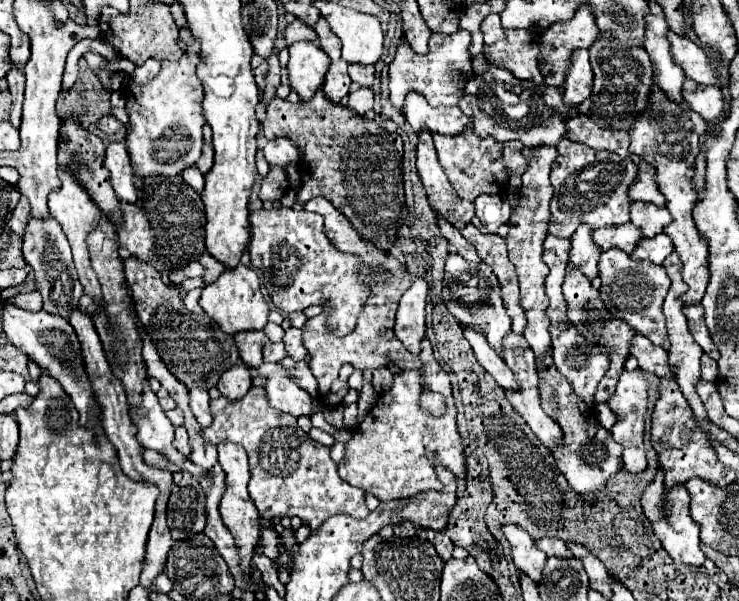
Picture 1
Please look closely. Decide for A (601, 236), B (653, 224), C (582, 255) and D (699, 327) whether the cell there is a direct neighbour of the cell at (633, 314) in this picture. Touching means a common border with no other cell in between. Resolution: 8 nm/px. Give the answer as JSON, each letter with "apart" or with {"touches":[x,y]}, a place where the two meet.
{"A":{"touches":[618,248]},"B":"apart","C":{"touches":[597,266]},"D":"apart"}

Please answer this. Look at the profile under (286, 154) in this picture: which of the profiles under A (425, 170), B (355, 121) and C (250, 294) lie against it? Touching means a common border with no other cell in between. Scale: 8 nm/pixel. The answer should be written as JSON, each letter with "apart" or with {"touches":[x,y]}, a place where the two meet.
{"A":"apart","B":{"touches":[291,141]},"C":"apart"}

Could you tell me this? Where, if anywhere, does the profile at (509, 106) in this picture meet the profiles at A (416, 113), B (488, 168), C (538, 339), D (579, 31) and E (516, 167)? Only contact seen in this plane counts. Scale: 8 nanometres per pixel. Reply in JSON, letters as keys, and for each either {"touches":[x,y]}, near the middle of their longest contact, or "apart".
{"A":{"touches":[464,114]},"B":{"touches":[485,138]},"C":{"touches":[540,145]},"D":{"touches":[552,86]},"E":{"touches":[515,140]}}

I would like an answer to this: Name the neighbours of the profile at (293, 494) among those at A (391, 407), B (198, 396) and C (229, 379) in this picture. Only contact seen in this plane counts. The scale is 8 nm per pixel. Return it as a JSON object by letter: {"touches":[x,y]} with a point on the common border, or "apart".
{"A":{"touches":[347,482]},"B":{"touches":[211,415]},"C":{"touches":[238,399]}}

